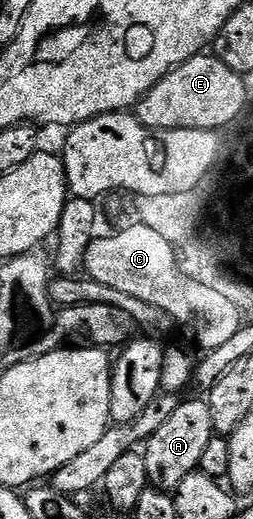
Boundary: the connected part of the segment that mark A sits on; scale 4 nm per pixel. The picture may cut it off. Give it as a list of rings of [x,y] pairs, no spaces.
[[[183,400],[168,422],[156,431],[144,445],[143,457],[148,469],[148,477],[153,486],[172,491],[189,475],[200,467],[200,458],[208,443],[215,436],[212,427],[212,411],[207,400]]]

